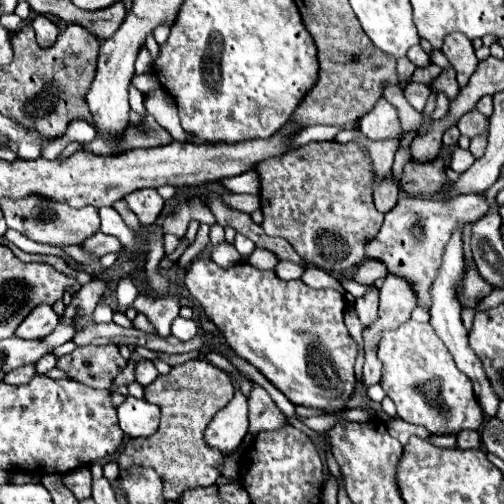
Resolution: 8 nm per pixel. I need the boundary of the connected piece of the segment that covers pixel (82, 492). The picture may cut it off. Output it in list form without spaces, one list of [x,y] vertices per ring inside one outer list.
[[[87,466],[76,468],[62,476],[63,484],[76,498],[89,498],[92,493],[92,474]]]

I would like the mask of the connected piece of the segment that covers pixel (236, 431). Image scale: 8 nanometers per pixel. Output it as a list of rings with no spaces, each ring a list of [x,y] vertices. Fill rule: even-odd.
[[[236,390],[234,398],[216,412],[212,422],[206,428],[206,440],[214,448],[220,448],[222,452],[230,452],[232,448],[238,448],[246,436],[248,430],[248,404],[246,396]]]

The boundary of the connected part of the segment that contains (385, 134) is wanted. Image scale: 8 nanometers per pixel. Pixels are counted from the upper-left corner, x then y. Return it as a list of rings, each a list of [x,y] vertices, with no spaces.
[[[380,98],[376,108],[372,108],[372,112],[364,116],[364,120],[360,120],[358,128],[370,140],[400,140],[402,138],[398,112],[384,98]]]

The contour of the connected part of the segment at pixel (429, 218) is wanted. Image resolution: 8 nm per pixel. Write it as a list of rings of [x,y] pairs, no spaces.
[[[486,194],[460,196],[460,200],[452,200],[452,204],[440,204],[436,198],[402,196],[386,214],[378,236],[368,242],[368,256],[384,260],[390,274],[408,276],[412,286],[418,290],[418,306],[428,308],[428,288],[432,286],[436,268],[440,268],[440,256],[444,252],[444,244],[448,242],[448,232],[452,232],[452,224],[456,224],[456,220],[476,222],[484,218],[488,210],[490,204]]]

